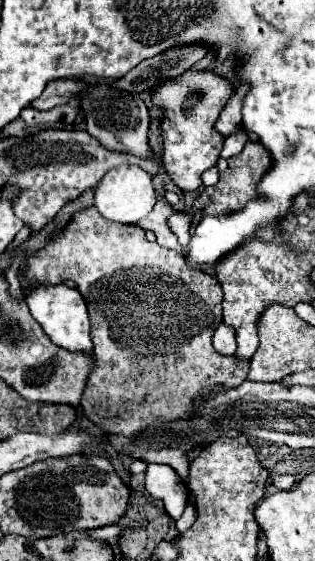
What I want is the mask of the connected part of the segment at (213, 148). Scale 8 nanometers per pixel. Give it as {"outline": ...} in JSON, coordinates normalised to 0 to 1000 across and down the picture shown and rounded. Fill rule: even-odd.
{"outline":[[[613,121],[594,125],[594,132],[543,139],[543,146],[524,146],[479,164],[479,185],[517,196],[517,299],[549,328],[581,342],[632,339],[644,332],[638,310],[689,292],[714,246],[683,232],[683,217],[740,164],[740,153],[714,139],[683,139],[683,132],[657,132],[657,125],[632,128]],[[594,168],[619,171],[619,189],[606,189],[606,196],[581,193],[581,182],[594,182]]]}

